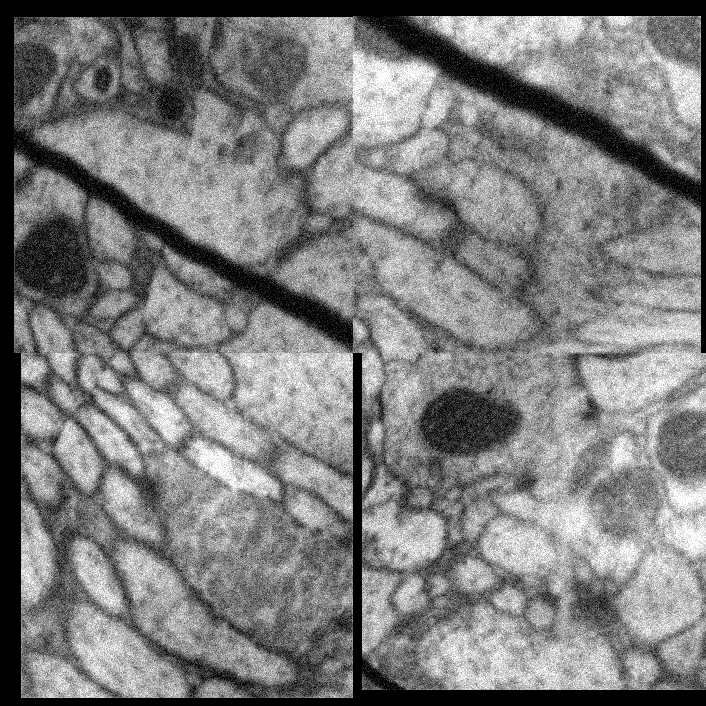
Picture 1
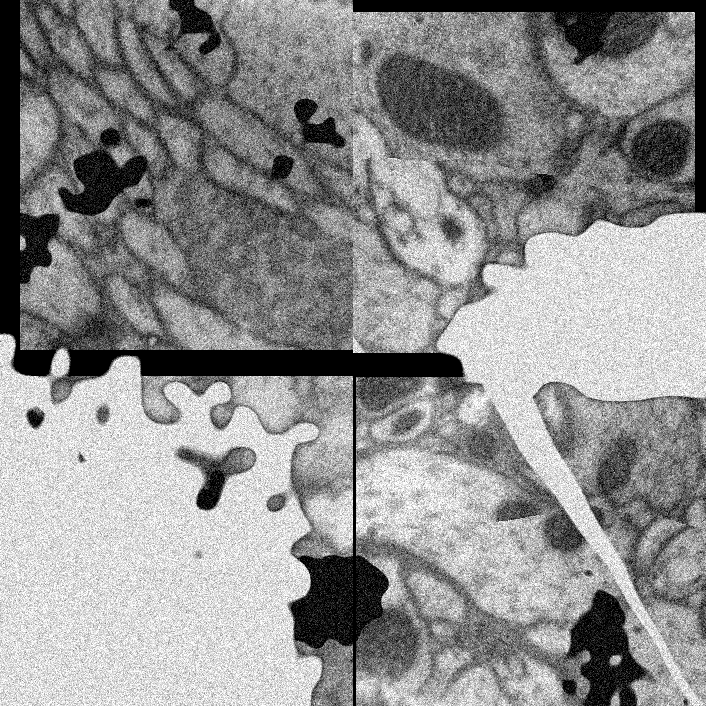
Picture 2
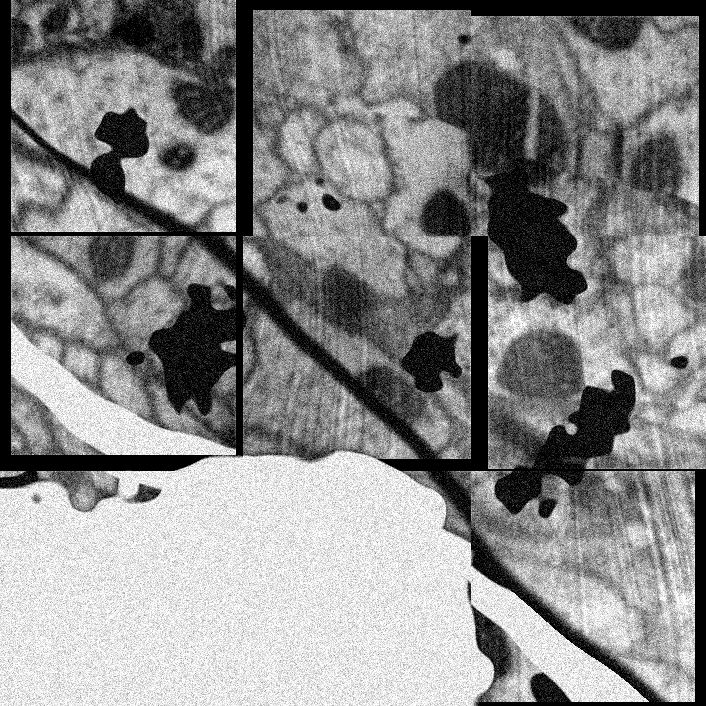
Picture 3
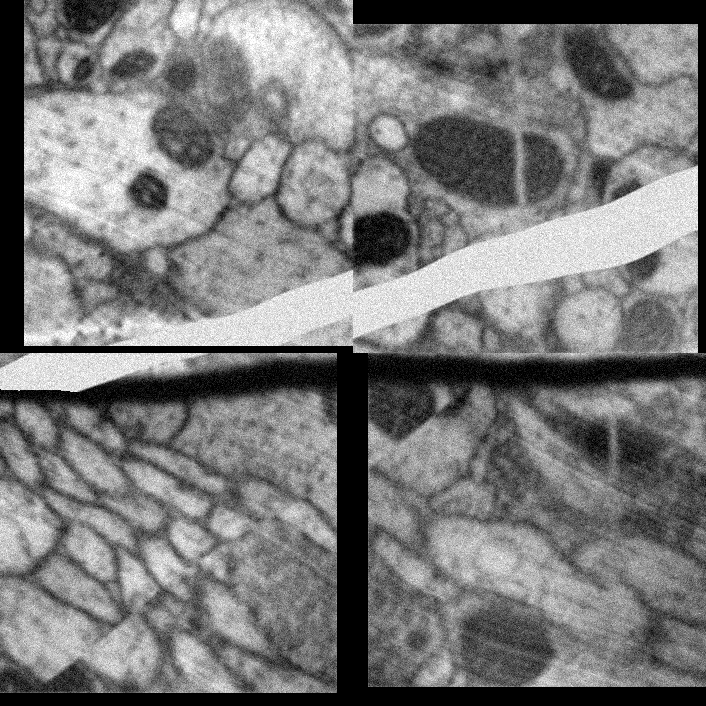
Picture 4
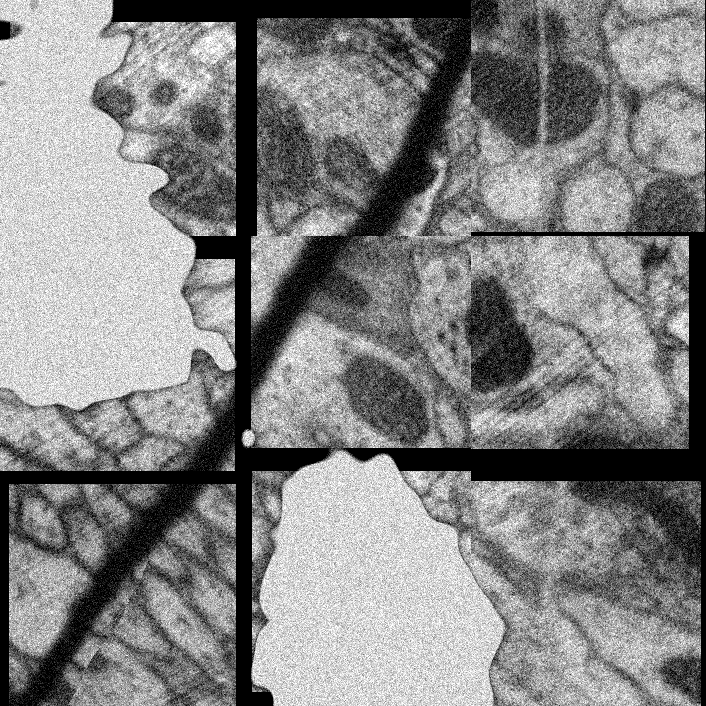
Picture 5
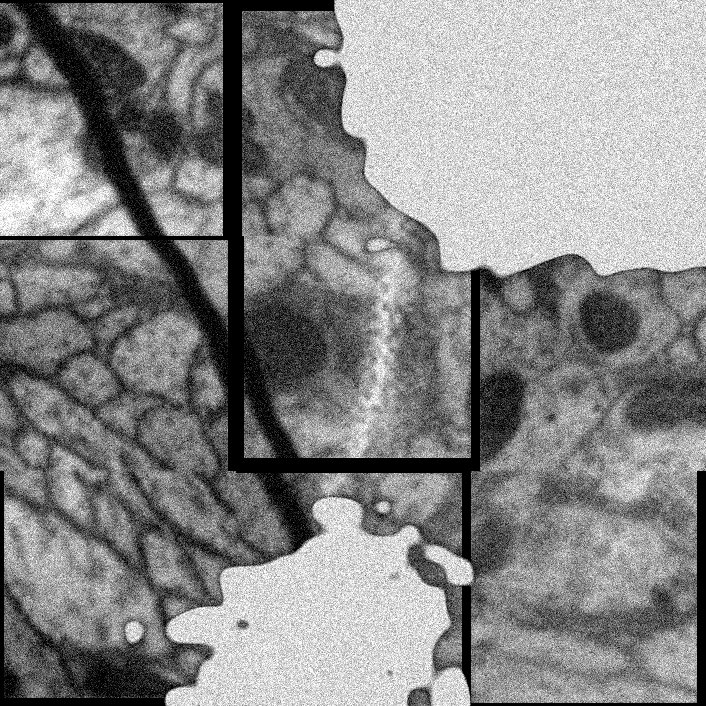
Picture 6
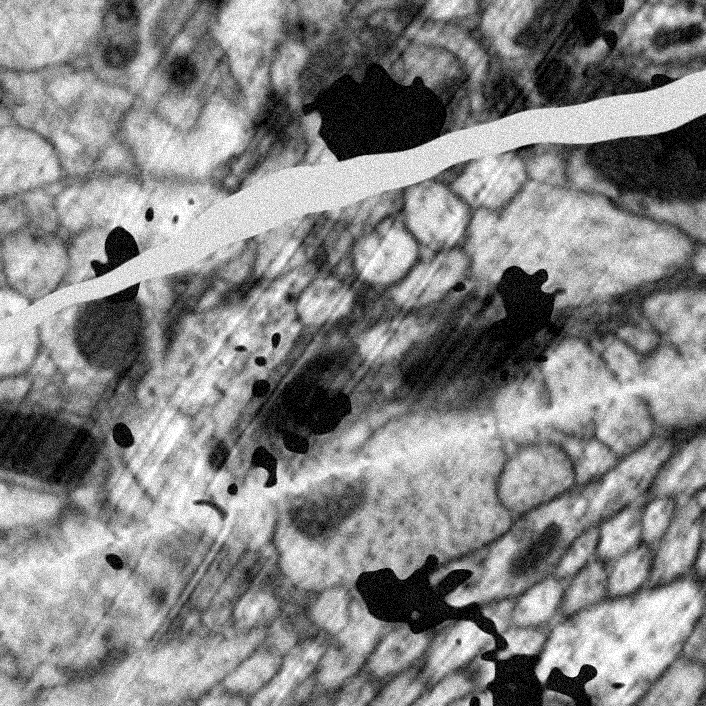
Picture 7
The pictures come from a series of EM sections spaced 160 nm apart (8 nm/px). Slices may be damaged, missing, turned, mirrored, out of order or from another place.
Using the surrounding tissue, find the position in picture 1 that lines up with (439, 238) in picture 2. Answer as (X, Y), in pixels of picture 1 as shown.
(396, 540)

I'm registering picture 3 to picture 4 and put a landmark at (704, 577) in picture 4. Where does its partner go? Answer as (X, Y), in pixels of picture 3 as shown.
(678, 627)

